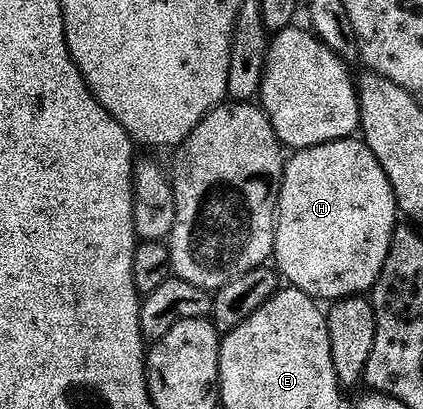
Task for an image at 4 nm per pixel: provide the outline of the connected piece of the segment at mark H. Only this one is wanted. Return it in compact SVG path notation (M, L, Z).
M338 137L328 141L318 141L310 147L302 147L296 153L288 156L285 170L281 177L277 197L277 232L273 242L273 255L277 263L275 267L282 276L289 278L288 282L292 286L302 289L312 289L314 292L326 291L332 297L342 296L344 293L365 293L377 283L381 276L383 265L389 256L389 247L393 244L393 232L399 226L399 204L397 194L393 191L391 181L383 169L383 165L375 157L375 153L369 146L357 137Z

